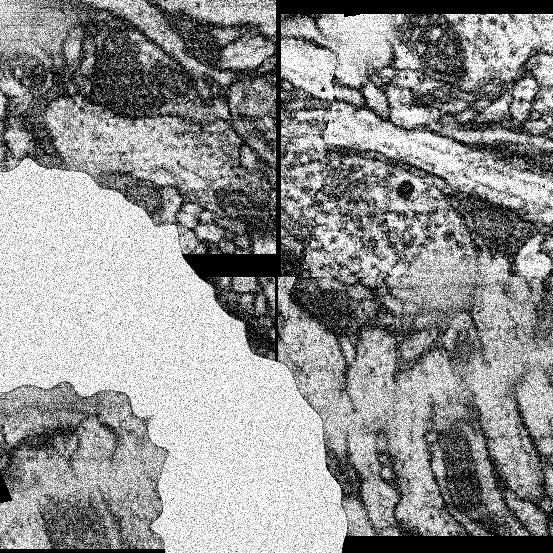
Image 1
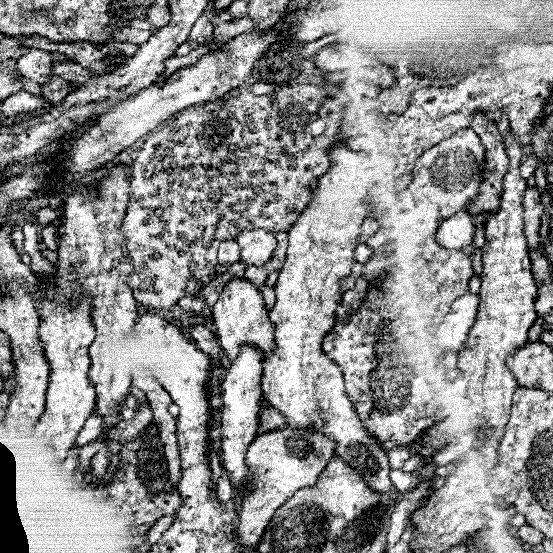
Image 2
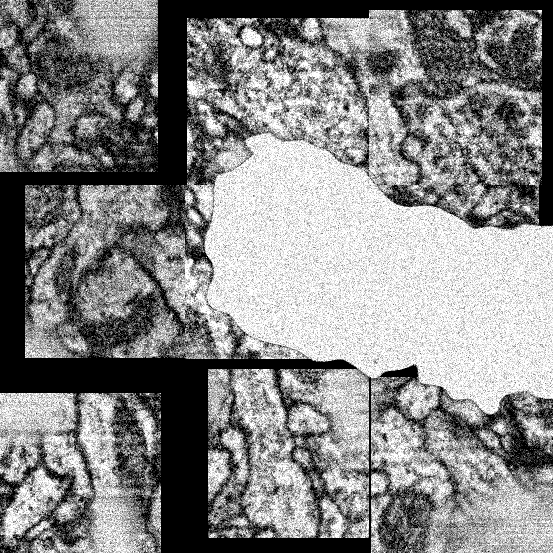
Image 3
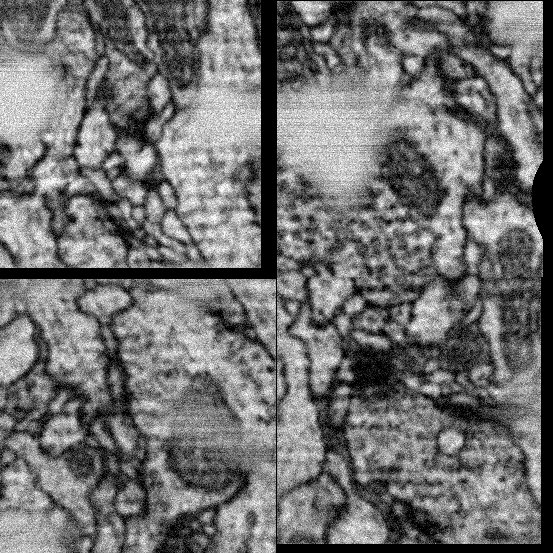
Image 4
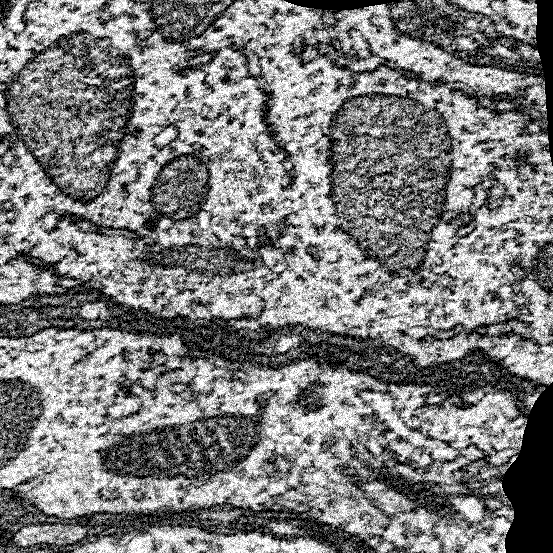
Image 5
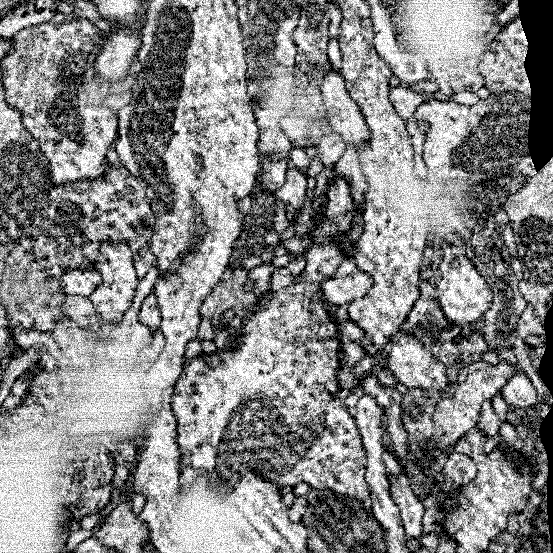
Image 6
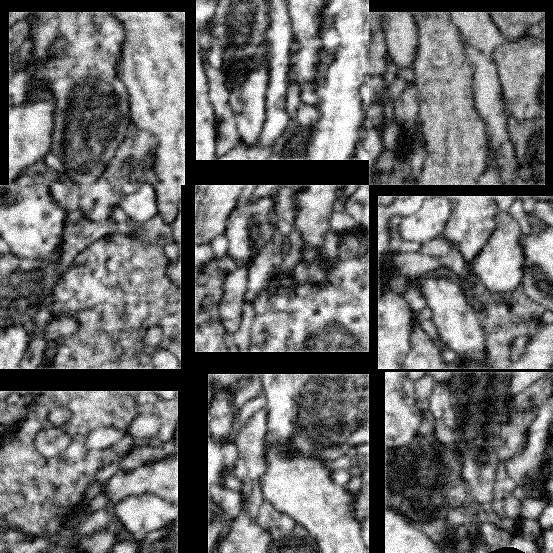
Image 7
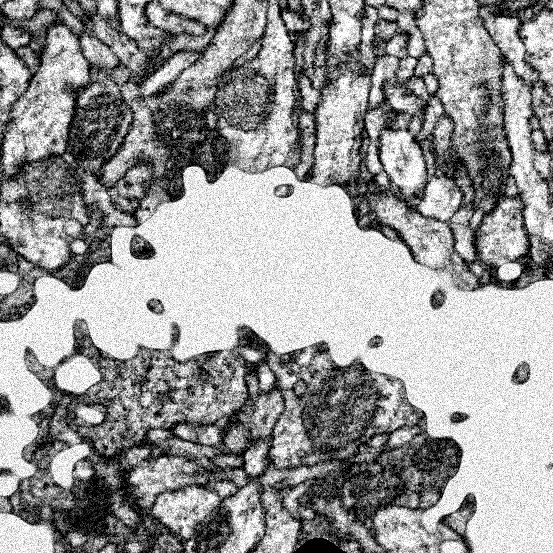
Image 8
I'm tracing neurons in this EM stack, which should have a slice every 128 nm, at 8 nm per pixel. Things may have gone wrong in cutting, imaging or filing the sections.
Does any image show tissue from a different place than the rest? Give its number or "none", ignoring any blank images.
5

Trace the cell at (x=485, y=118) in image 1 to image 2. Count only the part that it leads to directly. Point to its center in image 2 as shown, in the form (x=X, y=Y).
(x=55, y=90)

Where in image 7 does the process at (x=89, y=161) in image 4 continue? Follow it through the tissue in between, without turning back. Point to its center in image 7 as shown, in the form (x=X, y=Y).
(x=401, y=31)

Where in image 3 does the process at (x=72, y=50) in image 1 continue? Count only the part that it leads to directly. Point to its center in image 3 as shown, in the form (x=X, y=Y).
(x=0, y=40)

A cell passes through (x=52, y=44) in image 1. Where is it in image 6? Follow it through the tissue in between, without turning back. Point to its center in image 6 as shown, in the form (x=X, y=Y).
(x=396, y=222)

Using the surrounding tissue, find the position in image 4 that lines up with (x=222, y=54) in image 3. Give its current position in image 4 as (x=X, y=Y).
(x=399, y=447)

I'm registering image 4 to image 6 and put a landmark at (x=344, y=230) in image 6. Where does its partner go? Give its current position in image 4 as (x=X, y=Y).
(x=81, y=234)

